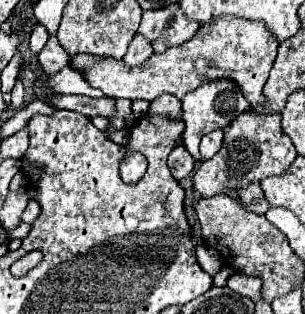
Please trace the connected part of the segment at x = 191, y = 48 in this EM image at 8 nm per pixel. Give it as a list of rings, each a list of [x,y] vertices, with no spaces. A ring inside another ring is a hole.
[[[222,17],[212,21],[210,25],[202,27],[190,41],[184,45],[172,47],[162,55],[152,55],[140,67],[126,65],[122,59],[114,61],[112,57],[90,57],[90,53],[78,53],[74,61],[68,65],[80,71],[86,81],[100,89],[104,95],[110,97],[126,97],[126,99],[146,99],[154,101],[162,93],[172,93],[182,99],[188,91],[194,91],[206,81],[214,79],[232,79],[240,85],[242,93],[250,105],[258,105],[262,101],[262,87],[268,79],[272,63],[276,59],[278,41],[260,21],[246,21],[238,17]]]

